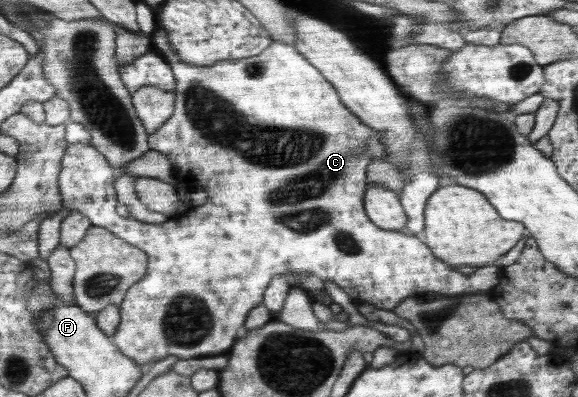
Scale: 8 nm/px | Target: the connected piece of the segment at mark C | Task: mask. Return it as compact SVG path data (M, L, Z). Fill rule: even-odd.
M157 27L154 34L150 36L152 49L157 51L165 61L170 65L176 86L174 86L175 108L172 116L154 132L147 136L149 148L166 155L170 159L170 164L175 172L175 176L179 181L188 181L195 188L204 190L208 194L208 202L202 206L191 207L194 214L187 216L188 220L174 220L174 228L172 228L172 219L160 225L145 224L132 218L122 218L116 212L117 196L114 188L115 171L110 164L104 160L104 156L90 145L88 142L78 142L78 144L70 144L66 147L64 156L62 157L62 167L58 173L58 188L62 194L61 204L70 208L72 212L80 212L84 214L92 225L101 226L122 238L125 242L132 244L146 252L148 255L148 271L147 274L134 286L128 288L124 300L119 304L120 324L116 328L116 333L110 338L113 344L129 359L134 360L136 364L145 370L156 361L166 358L166 356L177 356L179 359L186 360L189 358L205 357L227 354L232 346L237 342L238 328L242 330L246 314L256 308L263 301L263 296L268 284L275 277L285 279L292 288L299 288L298 282L310 276L316 276L322 281L330 281L336 284L338 288L342 288L357 305L372 304L374 308L382 310L390 310L398 306L398 302L408 297L423 298L428 292L436 292L442 297L456 295L459 293L480 293L488 292L492 287L496 286L499 280L500 270L490 262L498 260L502 254L506 254L508 250L512 250L514 246L528 233L523 224L518 221L508 221L502 219L490 205L488 199L479 190L468 188L462 185L450 185L438 187L434 194L428 198L424 217L424 240L419 240L414 236L406 236L400 232L391 232L381 230L379 226L373 224L365 214L364 208L364 192L368 185L367 170L372 160L386 161L386 145L382 143L384 133L366 125L358 116L354 115L338 97L336 89L323 76L323 74L315 66L312 66L297 49L292 45L280 41L272 41L266 49L260 54L253 57L242 58L242 60L228 60L216 62L212 66L190 66L184 64L178 54L174 54L174 50L168 44L166 32L164 28ZM460 265L468 265L477 267L478 270L473 274L462 274L457 272L454 267Z

